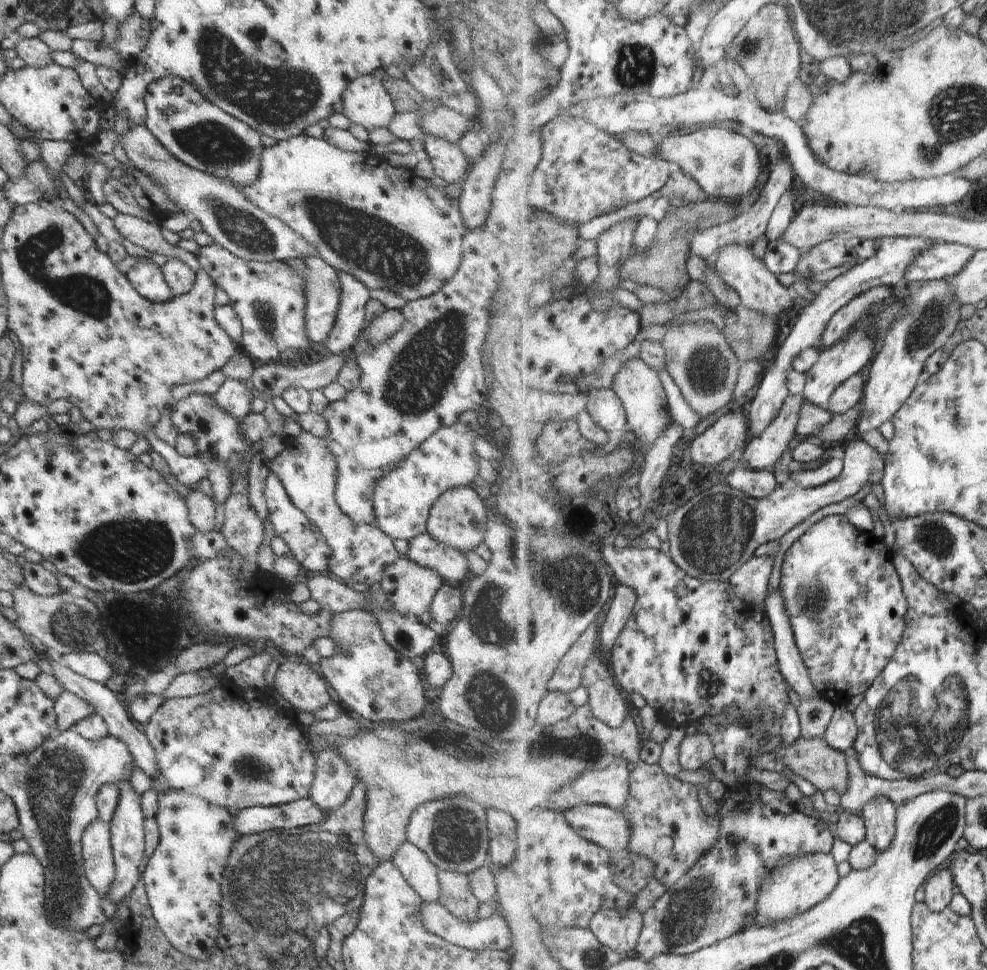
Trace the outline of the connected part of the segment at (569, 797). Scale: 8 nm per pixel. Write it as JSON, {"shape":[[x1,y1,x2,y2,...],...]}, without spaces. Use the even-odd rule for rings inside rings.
{"shape":[[620,760,610,768,587,772,574,784,556,792,548,808,564,812,588,804,626,808,631,799,633,773,628,764,627,760]]}

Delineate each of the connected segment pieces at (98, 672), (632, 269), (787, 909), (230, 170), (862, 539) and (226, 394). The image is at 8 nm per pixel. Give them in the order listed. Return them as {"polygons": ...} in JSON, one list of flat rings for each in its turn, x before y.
{"polygons":[[[68,652,59,658,66,668,99,684,106,684,112,676,112,666,96,653]],[[710,197,702,202,692,202,680,208,671,207,666,220,660,222,657,244,646,252,634,250,632,256,622,264,620,276,624,280,632,280,664,292,674,291,676,288,686,289,691,281,688,274,688,260,694,254,691,243,692,232,706,230,715,223,729,223,740,215,738,206,736,208,732,204,724,206,710,200,716,200,716,198]],[[824,852,804,854,800,858,788,860,788,864,784,864,784,868,776,870,772,880,762,888,756,915,748,920,748,928,774,926,778,922,786,922,800,914,806,914,812,908,824,903,834,894,843,879,840,875,840,865,836,864,832,854,824,854]],[[166,76,148,84,143,100,145,128,168,153,202,173,240,186,254,184,258,160,265,148,256,130,205,100,198,90,179,77]],[[847,514,825,517,786,552,780,587,788,600,788,612,792,614,804,661,823,697,837,706,848,706,854,696,866,695,895,659,908,630,911,601,904,592,892,547,874,532,856,527]],[[226,380,215,394,210,398,216,402,218,408,226,410,228,414,232,414,234,420,242,420,244,416,251,413,250,400,256,395,249,385,245,385,238,380]]]}

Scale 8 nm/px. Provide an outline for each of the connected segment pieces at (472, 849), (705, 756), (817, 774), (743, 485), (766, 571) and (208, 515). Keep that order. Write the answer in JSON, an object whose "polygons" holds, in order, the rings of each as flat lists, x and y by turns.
{"polygons":[[[465,796,428,800,412,812,406,826,407,841,422,850,434,866,445,872,470,873,491,864,487,814]],[[702,730,695,736,687,736,682,742,681,760,684,769,701,770,713,758,718,758,716,744,711,736]],[[800,737,793,744,776,748,775,756,780,758,796,775,807,779,822,793,827,790,836,790,841,796,848,792,851,784,851,770,849,769,846,753,833,748,825,738]],[[740,466,728,475,727,483,758,500,772,496,779,486,772,470,742,469]],[[774,555,758,557,750,560,748,564,740,566,731,584,738,590,738,593,756,604,766,604,770,590,770,578,774,574]],[[197,489,190,492,186,498,186,508,188,508,188,516,192,526,200,532,215,531,216,517,218,510,215,509,216,504,212,498,211,492,206,493]]]}

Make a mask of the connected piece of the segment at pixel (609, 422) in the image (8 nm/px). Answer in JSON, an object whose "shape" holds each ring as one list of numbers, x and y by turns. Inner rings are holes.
{"shape":[[592,389,588,411,594,416,596,424,604,430,626,432,624,426,629,424,628,410,622,403,622,398,613,389]]}

